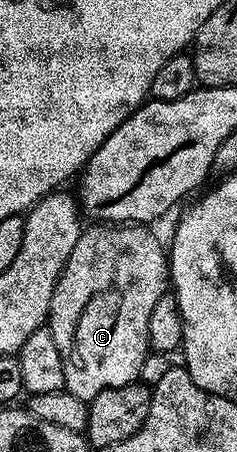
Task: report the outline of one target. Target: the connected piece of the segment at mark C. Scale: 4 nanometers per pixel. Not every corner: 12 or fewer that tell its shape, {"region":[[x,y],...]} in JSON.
{"region":[[144,223],[80,234],[46,327],[90,402],[148,358],[168,254]]}

